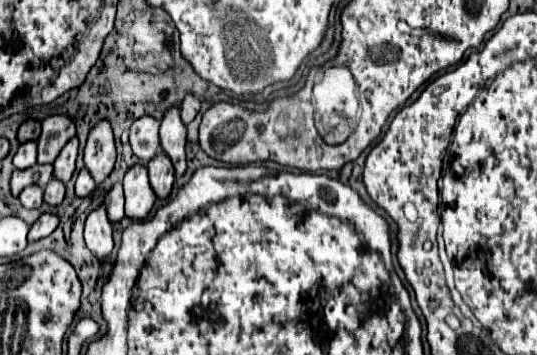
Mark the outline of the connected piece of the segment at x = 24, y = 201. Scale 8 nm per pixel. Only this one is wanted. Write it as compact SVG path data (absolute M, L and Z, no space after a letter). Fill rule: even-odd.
M29 185L21 191L19 195L19 201L23 207L27 209L35 209L35 207L41 207L43 205L43 189L39 185Z

